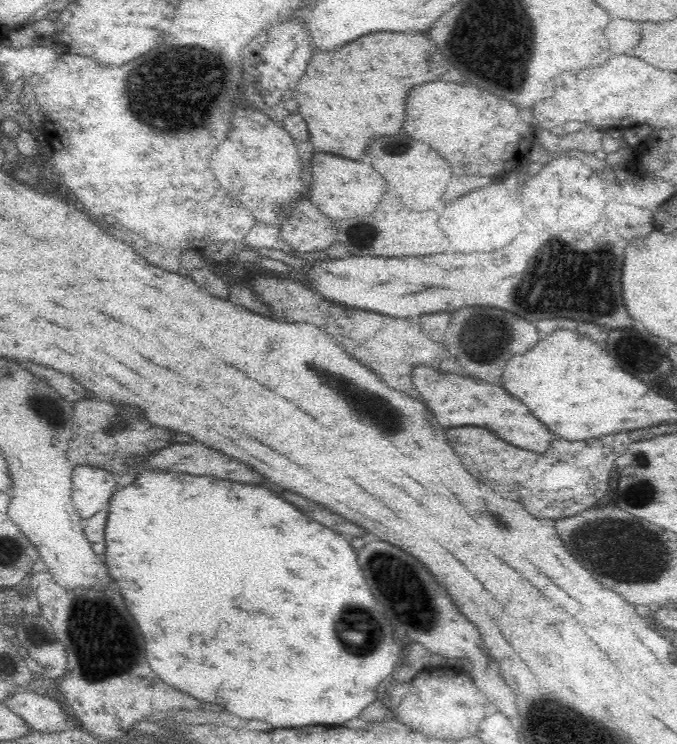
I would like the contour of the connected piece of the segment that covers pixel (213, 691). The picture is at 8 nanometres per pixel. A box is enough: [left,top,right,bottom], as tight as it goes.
[106,472,400,728]

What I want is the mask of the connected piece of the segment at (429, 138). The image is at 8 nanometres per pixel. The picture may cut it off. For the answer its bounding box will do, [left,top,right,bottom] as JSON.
[404,82,532,176]

